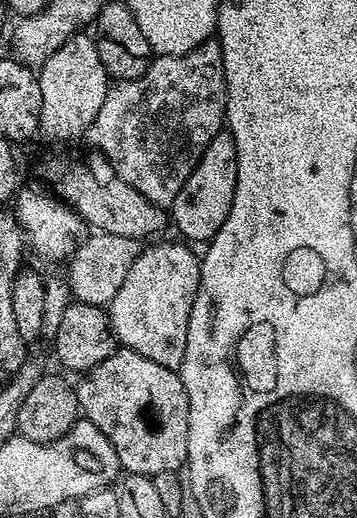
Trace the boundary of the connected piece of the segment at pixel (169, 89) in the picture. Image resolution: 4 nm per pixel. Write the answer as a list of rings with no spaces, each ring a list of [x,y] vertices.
[[[209,39],[181,57],[157,56],[138,79],[109,84],[102,108],[88,128],[86,141],[96,148],[93,150],[99,156],[107,159],[110,167],[114,167],[118,179],[130,183],[134,191],[146,195],[146,199],[154,204],[171,207],[178,191],[182,191],[186,179],[190,179],[194,167],[200,162],[210,139],[225,128],[227,116],[228,88],[220,42]]]

